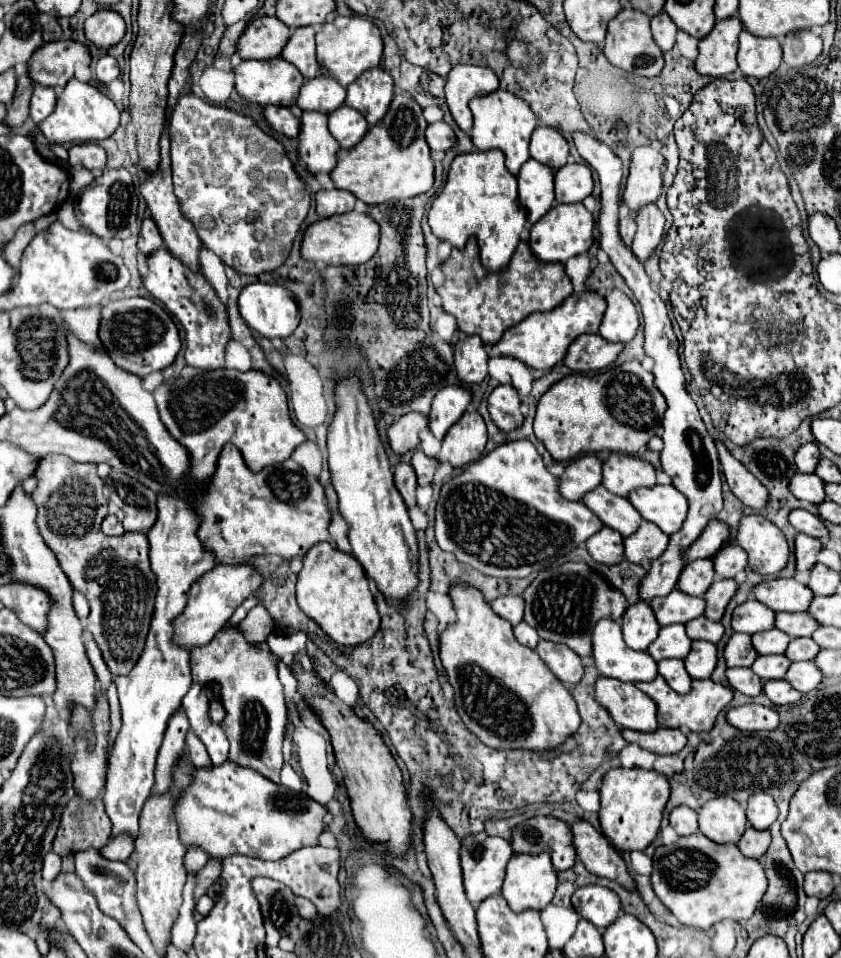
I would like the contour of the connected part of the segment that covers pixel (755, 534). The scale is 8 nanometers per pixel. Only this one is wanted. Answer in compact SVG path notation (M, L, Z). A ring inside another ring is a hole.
M759 514L739 520L735 540L747 552L749 566L763 576L777 574L789 560L789 546L783 532Z

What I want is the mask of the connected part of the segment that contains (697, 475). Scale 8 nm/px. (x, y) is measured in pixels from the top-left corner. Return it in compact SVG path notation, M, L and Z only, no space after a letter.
M577 132L573 136L573 142L575 142L581 158L599 174L599 182L601 182L601 214L599 214L601 238L599 238L599 244L607 252L607 256L611 258L617 272L625 278L627 286L633 290L635 298L639 300L639 304L643 308L645 352L647 352L647 356L651 356L655 360L655 366L653 366L655 386L659 388L659 392L663 392L663 396L667 400L667 410L665 410L665 418L663 418L663 442L665 442L665 446L661 450L661 466L663 466L663 472L671 476L673 486L689 502L689 512L687 512L687 518L683 522L683 528L671 536L669 548L665 550L665 554L649 564L649 570L641 580L639 598L649 604L651 598L667 596L671 590L675 590L675 584L679 580L679 572L685 564L681 560L681 550L691 546L697 540L697 536L703 532L707 522L717 518L717 514L723 510L719 460L717 460L717 450L715 450L713 438L707 434L707 428L705 428L705 424L699 416L699 410L685 390L685 378L683 378L683 370L681 370L679 356L677 356L679 342L673 334L673 328L671 328L671 322L669 322L669 316L667 316L667 310L665 310L665 302L659 298L657 292L653 292L653 288L649 284L649 276L643 270L641 262L623 244L623 240L619 236L619 228L617 228L619 198L617 196L619 196L619 184L621 184L621 160L613 154L613 150L607 144L593 138L591 134Z

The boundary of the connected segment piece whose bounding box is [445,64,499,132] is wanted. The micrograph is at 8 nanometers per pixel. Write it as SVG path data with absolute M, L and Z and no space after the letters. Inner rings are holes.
M457 64L451 68L445 84L447 106L463 132L469 132L473 126L473 114L469 110L469 100L475 96L487 96L499 88L497 76L489 68Z

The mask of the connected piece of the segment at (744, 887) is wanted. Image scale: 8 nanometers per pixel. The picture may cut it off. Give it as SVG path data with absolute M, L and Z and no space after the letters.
M695 832L655 850L651 886L681 924L707 930L719 920L751 918L767 890L767 878L763 866L745 858L735 844L717 846L701 832Z

